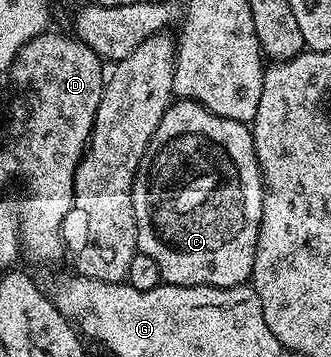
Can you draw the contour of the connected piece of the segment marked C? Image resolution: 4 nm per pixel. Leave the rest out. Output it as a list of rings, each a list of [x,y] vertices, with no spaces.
[[[178,99],[170,104],[143,154],[143,162],[139,162],[139,170],[133,183],[133,205],[135,206],[135,226],[137,227],[137,251],[147,254],[147,258],[155,261],[155,266],[159,266],[159,274],[164,283],[179,286],[215,286],[216,288],[236,288],[244,285],[253,275],[257,235],[263,210],[261,163],[258,162],[255,154],[250,125],[240,124],[238,120],[231,118],[223,118],[193,100]]]

